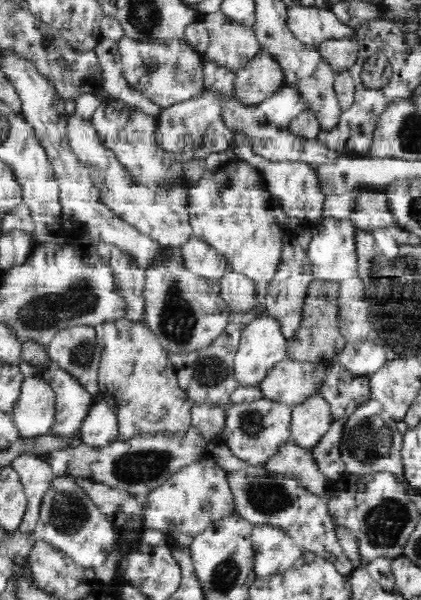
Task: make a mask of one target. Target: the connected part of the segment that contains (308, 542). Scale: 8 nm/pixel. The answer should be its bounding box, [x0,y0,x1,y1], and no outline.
[226,470,353,576]

